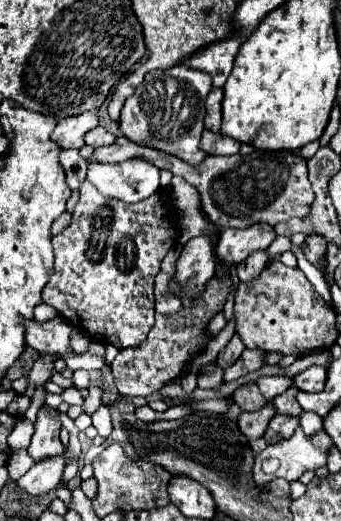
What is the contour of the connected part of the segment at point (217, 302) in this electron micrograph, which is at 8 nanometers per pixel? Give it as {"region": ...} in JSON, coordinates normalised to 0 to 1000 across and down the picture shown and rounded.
{"region":[[[519,476],[484,491],[472,507],[472,522],[455,537],[455,622],[419,660],[408,668],[372,668],[355,672],[349,683],[331,691],[326,710],[337,722],[337,737],[355,760],[437,760],[460,752],[478,737],[513,729],[560,691],[560,679],[601,656],[601,626],[607,618],[654,595],[654,583],[677,560],[677,537],[636,537],[625,534],[619,545],[607,545],[595,568],[566,580],[566,587],[537,587],[531,576],[513,576],[507,568],[490,568],[490,537],[501,537],[513,522],[513,499],[519,499]]]}

